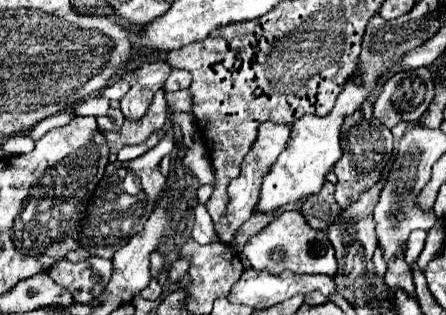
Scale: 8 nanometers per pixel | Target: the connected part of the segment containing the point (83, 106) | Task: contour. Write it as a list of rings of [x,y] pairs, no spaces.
[[[88,97],[88,99],[82,99],[80,103],[72,105],[72,113],[74,117],[84,117],[84,115],[104,115],[110,107],[110,101],[108,99],[102,99],[102,97]]]

